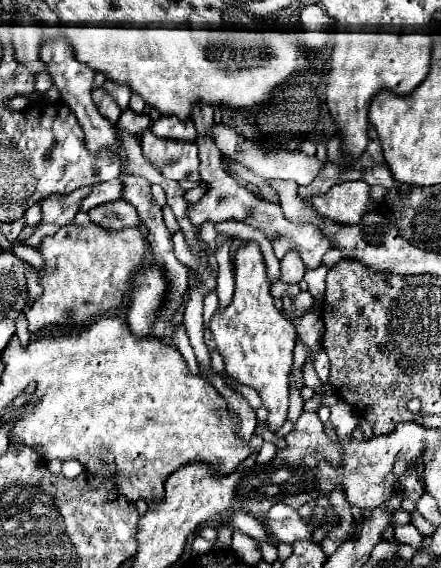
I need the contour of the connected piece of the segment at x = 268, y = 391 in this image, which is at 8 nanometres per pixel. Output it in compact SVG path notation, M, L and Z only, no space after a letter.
M246 241L246 245L242 243L240 249L234 251L232 261L234 261L234 279L236 279L232 303L228 307L218 307L208 327L214 335L216 351L224 359L226 375L236 379L242 385L254 387L260 393L262 405L268 409L268 419L266 419L268 429L276 431L286 421L286 411L288 411L288 373L292 367L292 349L296 343L296 329L292 321L288 321L274 305L274 297L270 295L270 281L266 277L266 265L262 261L262 251L258 243L256 241Z

